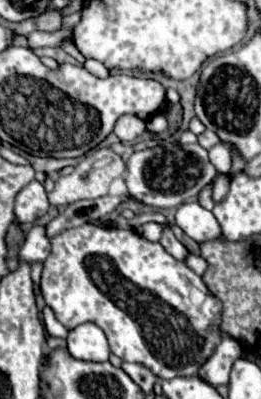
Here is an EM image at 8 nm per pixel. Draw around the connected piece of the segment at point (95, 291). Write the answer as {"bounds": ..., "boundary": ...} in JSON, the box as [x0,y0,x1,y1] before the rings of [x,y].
{"bounds":[41,223,223,379],"boundary":[[[87,223],[51,237],[51,255],[45,259],[41,293],[45,303],[55,311],[55,317],[67,329],[73,329],[85,321],[99,325],[109,339],[111,353],[123,361],[143,363],[159,379],[197,375],[199,367],[221,343],[219,321],[223,303],[207,289],[203,279],[187,267],[185,261],[173,259],[161,243],[151,243],[133,229],[99,227],[95,223]]]}

